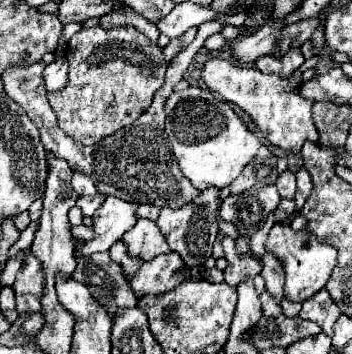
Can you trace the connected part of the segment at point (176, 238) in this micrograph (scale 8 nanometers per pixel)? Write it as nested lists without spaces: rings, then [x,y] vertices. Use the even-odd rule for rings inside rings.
[[[207,189],[201,193],[199,199],[195,199],[193,203],[181,207],[181,209],[171,209],[171,207],[161,209],[161,215],[157,219],[157,227],[163,233],[163,237],[167,239],[171,251],[177,253],[187,267],[201,267],[211,257],[213,241],[219,231],[219,225],[215,221],[215,211],[219,207],[217,195],[219,195],[217,189]]]

